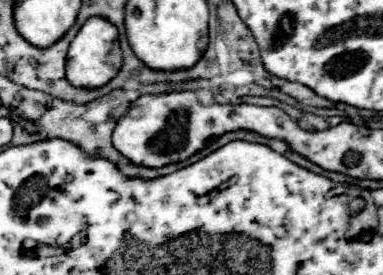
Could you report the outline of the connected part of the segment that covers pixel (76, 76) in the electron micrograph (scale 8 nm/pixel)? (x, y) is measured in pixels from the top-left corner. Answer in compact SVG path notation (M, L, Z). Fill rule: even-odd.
M91 16L79 28L77 36L73 38L73 42L69 46L67 80L71 80L71 84L79 84L81 88L97 88L117 76L121 62L123 62L123 58L121 58L121 48L119 48L119 40L117 40L117 26L111 24L103 16Z

